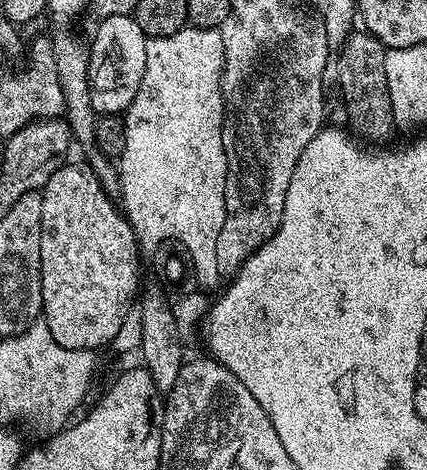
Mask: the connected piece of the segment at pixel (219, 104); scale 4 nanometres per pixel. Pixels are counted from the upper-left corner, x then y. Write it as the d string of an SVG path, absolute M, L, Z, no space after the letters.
M188 27L177 31L177 35L168 37L152 37L148 40L145 51L145 75L141 79L141 87L133 99L133 103L127 108L125 114L125 147L124 151L117 158L119 170L119 185L121 198L123 197L122 210L131 228L135 231L136 240L139 244L153 245L158 237L167 236L173 228L191 229L191 221L199 211L214 211L219 206L219 185L226 185L227 165L213 165L217 159L217 151L223 145L223 123L225 120L225 106L223 104L223 40L218 29L196 29Z

